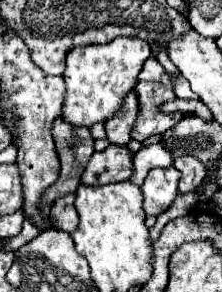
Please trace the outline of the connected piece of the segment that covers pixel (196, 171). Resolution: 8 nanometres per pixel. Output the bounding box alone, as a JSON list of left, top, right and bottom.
[174,155,206,193]

